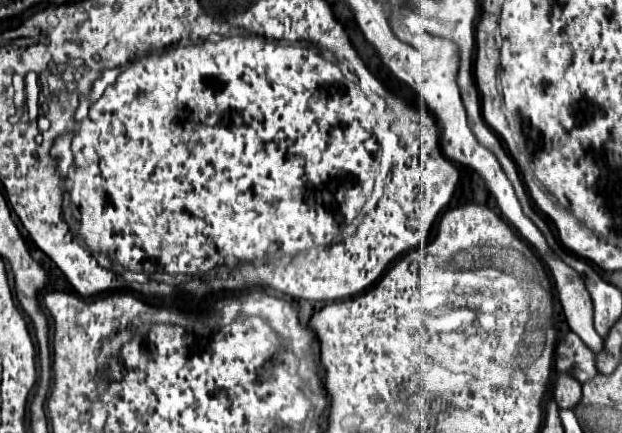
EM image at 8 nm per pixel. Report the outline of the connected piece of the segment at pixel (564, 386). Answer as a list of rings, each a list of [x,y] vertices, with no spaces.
[[[558,375],[554,387],[554,401],[560,409],[574,409],[582,401],[582,387],[574,377]]]

